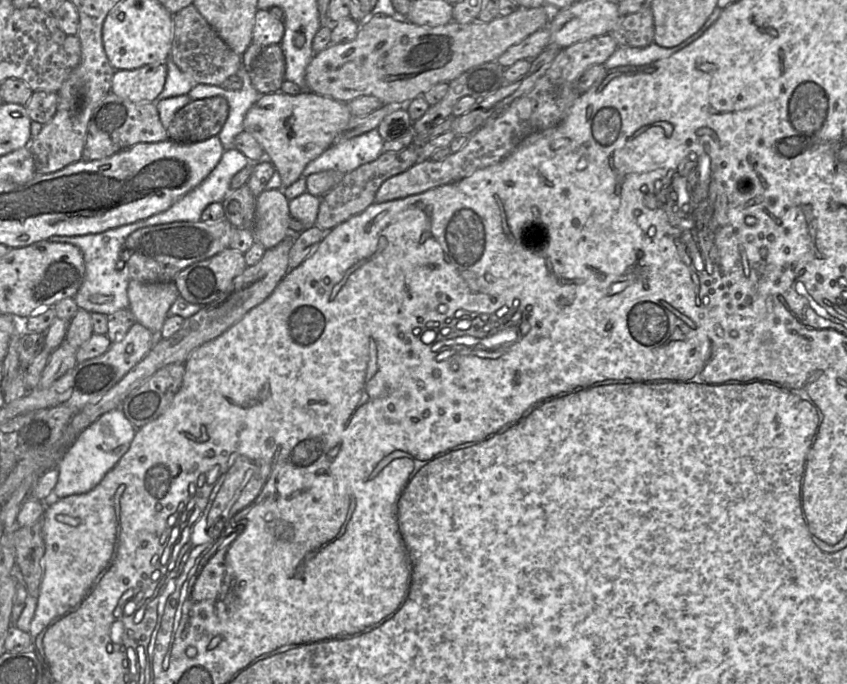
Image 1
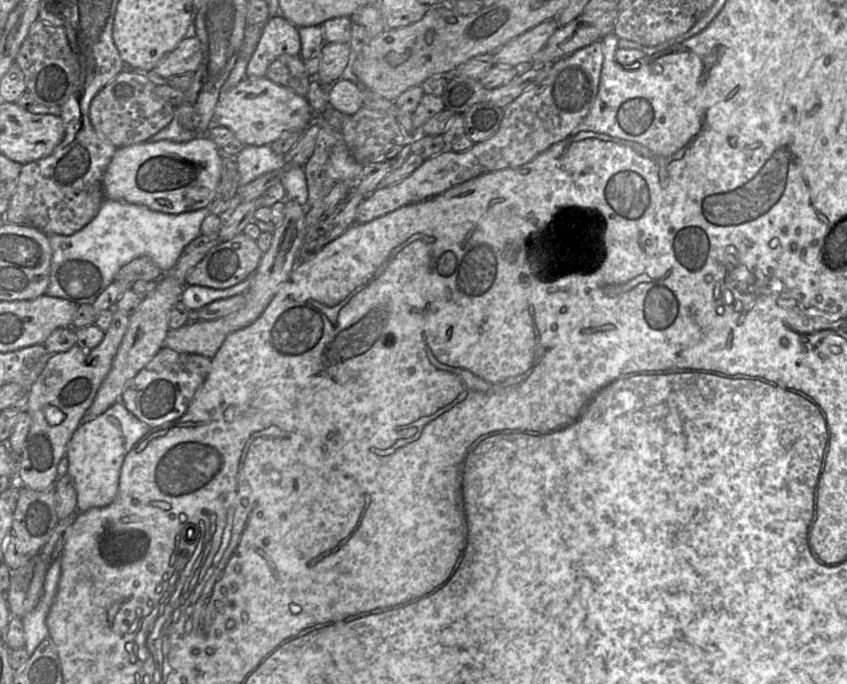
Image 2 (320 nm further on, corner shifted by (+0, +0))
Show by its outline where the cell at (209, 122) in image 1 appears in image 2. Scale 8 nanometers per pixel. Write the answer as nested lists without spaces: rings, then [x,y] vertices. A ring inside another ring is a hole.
[[[281,14],[269,18],[265,23],[257,48],[246,69],[246,77],[264,77],[270,64],[279,56],[298,55],[301,41],[298,27]]]

